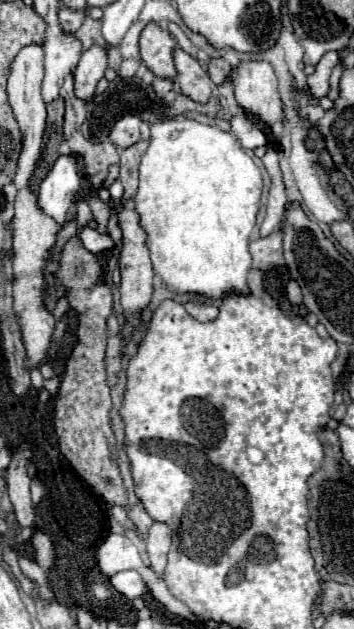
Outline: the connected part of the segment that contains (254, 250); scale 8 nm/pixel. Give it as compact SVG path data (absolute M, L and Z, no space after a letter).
M275 230L267 238L253 240L249 244L249 252L253 256L253 268L267 272L273 266L283 266L283 232Z

